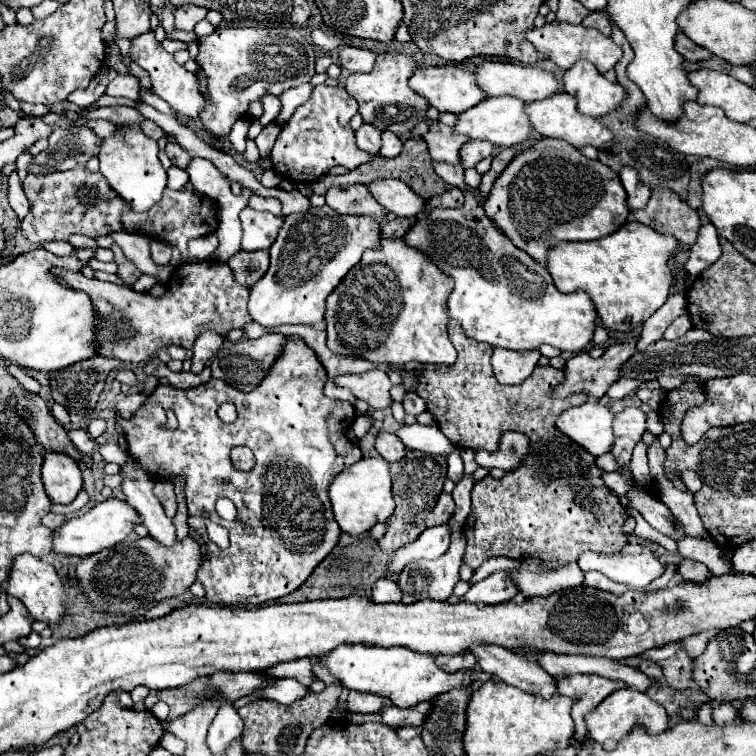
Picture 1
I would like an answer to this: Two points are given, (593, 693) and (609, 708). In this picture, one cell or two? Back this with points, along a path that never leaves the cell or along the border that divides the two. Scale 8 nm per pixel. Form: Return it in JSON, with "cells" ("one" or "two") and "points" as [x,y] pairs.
{"cells":"two","points":[[588,735],[584,721],[585,716],[592,712],[593,708],[596,708],[609,694],[626,687]]}

